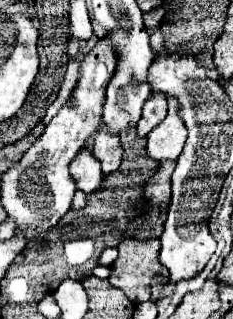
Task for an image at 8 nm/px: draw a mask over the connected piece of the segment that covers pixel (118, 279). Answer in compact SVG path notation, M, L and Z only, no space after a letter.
M124 237L118 245L118 259L110 265L108 281L120 287L134 303L150 299L150 279L154 275L166 277L166 267L158 263L160 239Z

